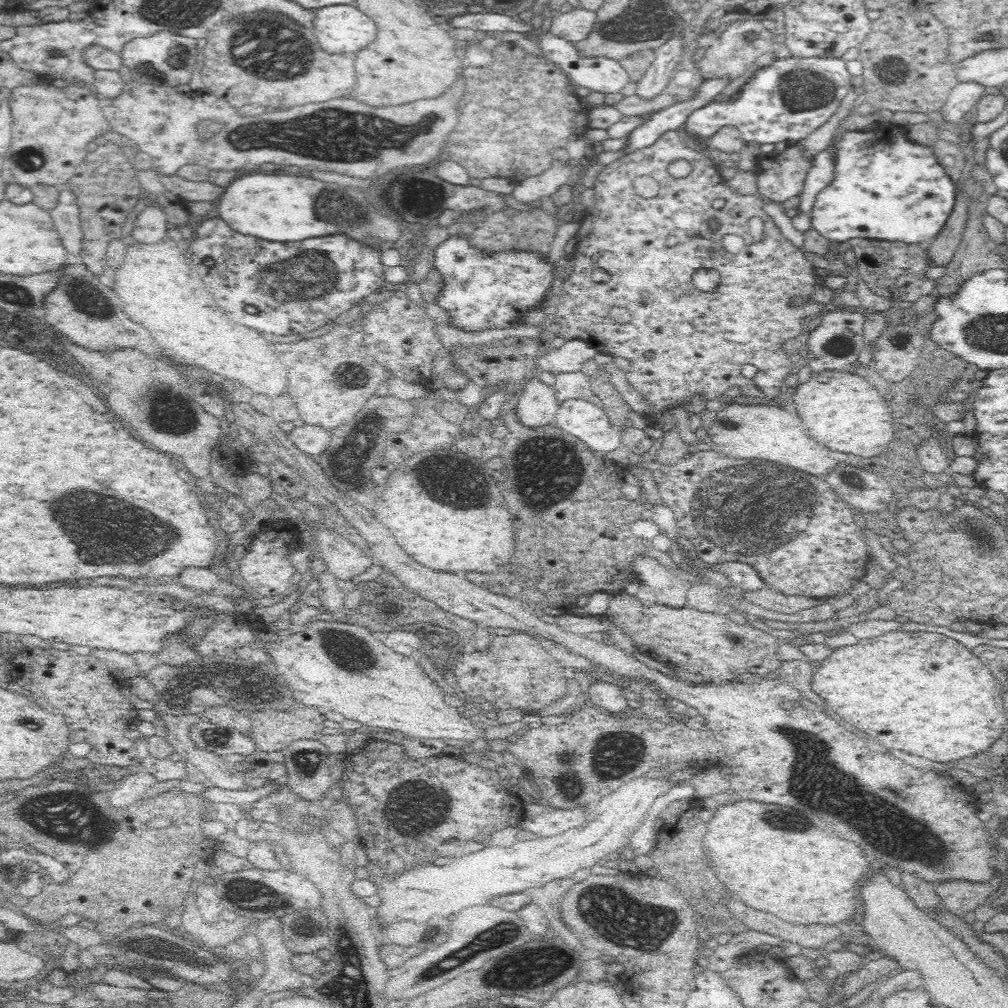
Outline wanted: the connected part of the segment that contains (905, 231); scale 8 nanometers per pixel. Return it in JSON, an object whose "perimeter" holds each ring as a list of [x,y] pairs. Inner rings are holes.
{"perimeter":[[[886,121],[882,127],[871,132],[844,131],[833,140],[838,145],[836,168],[832,180],[814,198],[811,215],[811,227],[814,230],[830,238],[835,245],[856,237],[918,244],[938,234],[952,210],[955,187],[943,173],[932,152],[928,148],[920,148],[915,132]]]}

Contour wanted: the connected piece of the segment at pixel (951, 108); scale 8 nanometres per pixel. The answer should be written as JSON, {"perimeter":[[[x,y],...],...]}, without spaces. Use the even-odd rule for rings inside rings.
{"perimeter":[[[958,83],[949,93],[941,113],[949,122],[961,121],[966,113],[974,111],[976,100],[986,93],[990,91],[975,84]]]}

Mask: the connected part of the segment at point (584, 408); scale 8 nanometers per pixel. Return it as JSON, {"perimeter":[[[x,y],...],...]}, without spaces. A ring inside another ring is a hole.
{"perimeter":[[[573,398],[560,403],[553,424],[576,436],[597,454],[605,454],[622,446],[620,430],[610,423],[605,410],[583,399]]]}

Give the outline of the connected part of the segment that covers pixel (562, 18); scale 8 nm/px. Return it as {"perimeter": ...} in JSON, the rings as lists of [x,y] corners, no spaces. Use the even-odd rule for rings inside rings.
{"perimeter":[[[572,3],[567,8],[562,10],[562,14],[555,14],[552,20],[551,31],[559,34],[566,39],[578,42],[580,39],[585,39],[589,32],[596,29],[600,22],[596,22],[595,11],[591,11]]]}

